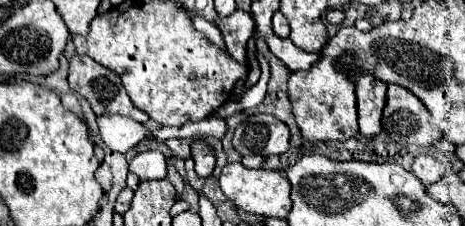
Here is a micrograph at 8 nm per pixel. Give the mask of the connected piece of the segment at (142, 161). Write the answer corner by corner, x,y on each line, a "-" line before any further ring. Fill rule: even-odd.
145,151
137,153
129,161
129,171
133,171
141,181
165,179
167,177
167,159
159,151

